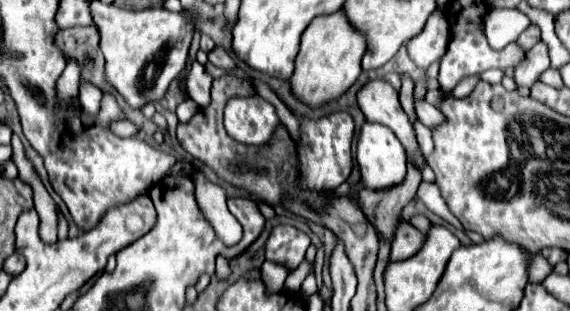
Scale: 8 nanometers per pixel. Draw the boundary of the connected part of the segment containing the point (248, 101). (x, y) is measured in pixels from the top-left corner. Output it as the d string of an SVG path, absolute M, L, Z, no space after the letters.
M260 95L232 97L224 107L224 127L228 135L246 145L264 145L280 123L274 107Z

